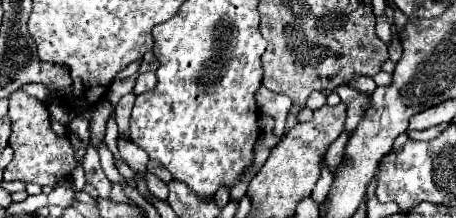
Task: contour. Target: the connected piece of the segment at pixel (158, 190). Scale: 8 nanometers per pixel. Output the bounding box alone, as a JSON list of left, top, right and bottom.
[145,172,169,202]

